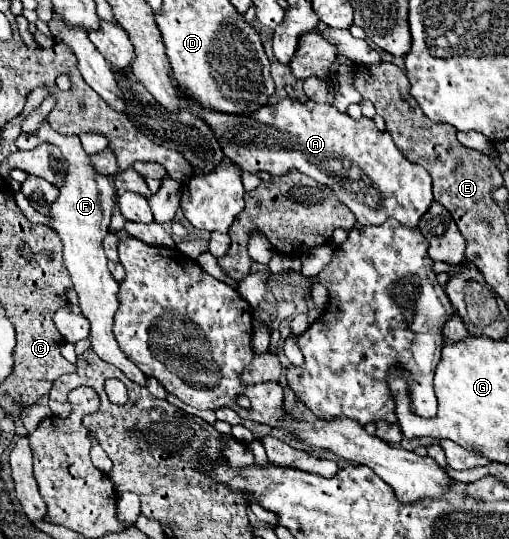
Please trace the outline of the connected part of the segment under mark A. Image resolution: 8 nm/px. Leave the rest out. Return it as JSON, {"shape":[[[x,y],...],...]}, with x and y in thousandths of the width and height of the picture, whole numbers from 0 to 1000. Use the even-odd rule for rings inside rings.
{"shape":[[[556,184],[544,195],[525,195],[485,213],[442,213],[375,191],[371,202],[407,224],[442,291],[477,317],[560,325],[580,310],[650,347],[697,395],[705,417],[749,417],[760,403],[776,403],[796,421],[819,421],[823,403],[851,377],[847,325],[827,306],[800,299],[776,273],[772,254],[760,243],[749,247],[725,217],[697,224],[654,195],[591,191],[583,184]],[[686,306],[705,314],[705,332],[686,332]]]}

